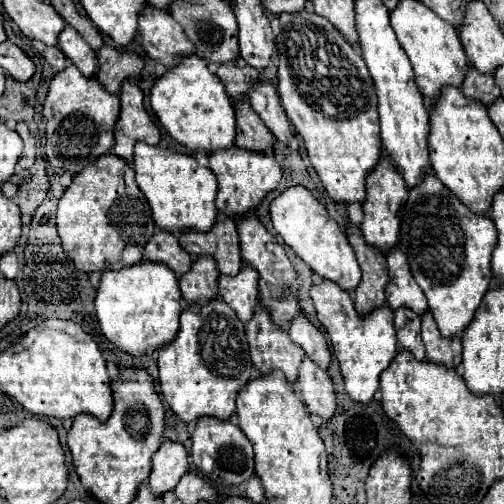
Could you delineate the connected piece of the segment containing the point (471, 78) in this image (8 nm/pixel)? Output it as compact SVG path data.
M477 68L467 70L465 80L461 84L461 92L469 98L483 102L483 104L491 104L495 100L495 96L499 98L499 88L495 84L495 78L479 72Z

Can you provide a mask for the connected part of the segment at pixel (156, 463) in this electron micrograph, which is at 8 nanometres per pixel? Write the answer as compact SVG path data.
M165 440L153 456L153 470L149 486L155 496L161 496L167 490L173 490L175 484L189 468L189 456L181 442Z

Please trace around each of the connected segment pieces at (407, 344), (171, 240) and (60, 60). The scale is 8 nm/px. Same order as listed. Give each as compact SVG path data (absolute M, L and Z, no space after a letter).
M397 308L395 310L395 330L399 346L411 350L417 360L425 360L425 346L421 342L421 318L419 314L411 312L411 308Z
M163 230L153 232L153 236L145 248L145 258L165 262L177 276L187 272L193 262L193 258L179 244L177 236L173 236L171 232L163 232Z
M33 40L33 46L45 56L45 60L55 68L55 70L61 70L67 66L67 58L65 54L57 48L57 46L43 46L39 40Z

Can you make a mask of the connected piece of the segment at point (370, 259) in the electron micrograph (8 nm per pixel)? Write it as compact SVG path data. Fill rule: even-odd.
M347 222L345 226L347 238L357 254L357 262L361 266L361 282L355 288L355 308L359 314L367 314L369 310L385 304L385 284L387 284L387 262L379 248L367 244L357 224Z

